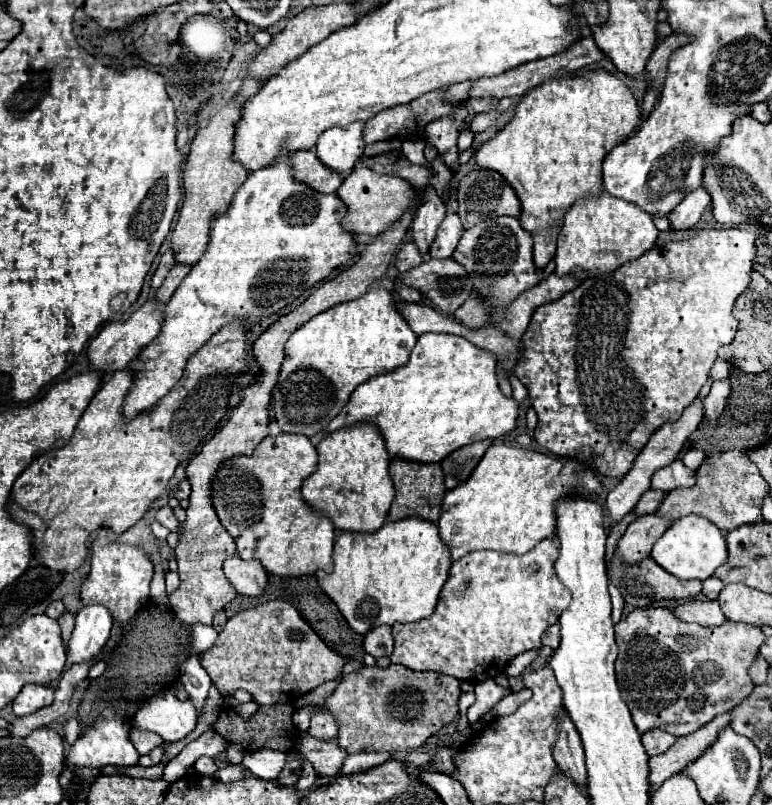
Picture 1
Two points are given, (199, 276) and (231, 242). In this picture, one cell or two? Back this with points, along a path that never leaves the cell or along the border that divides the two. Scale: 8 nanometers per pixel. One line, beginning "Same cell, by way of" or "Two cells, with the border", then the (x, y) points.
Same cell, by way of (201, 280)

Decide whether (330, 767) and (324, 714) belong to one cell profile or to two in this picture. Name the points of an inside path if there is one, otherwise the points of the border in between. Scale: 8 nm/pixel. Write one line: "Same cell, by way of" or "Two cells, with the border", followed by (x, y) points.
Two cells, with the border (307, 732), (310, 735), (312, 735), (312, 737), (316, 737), (316, 739), (336, 739)

